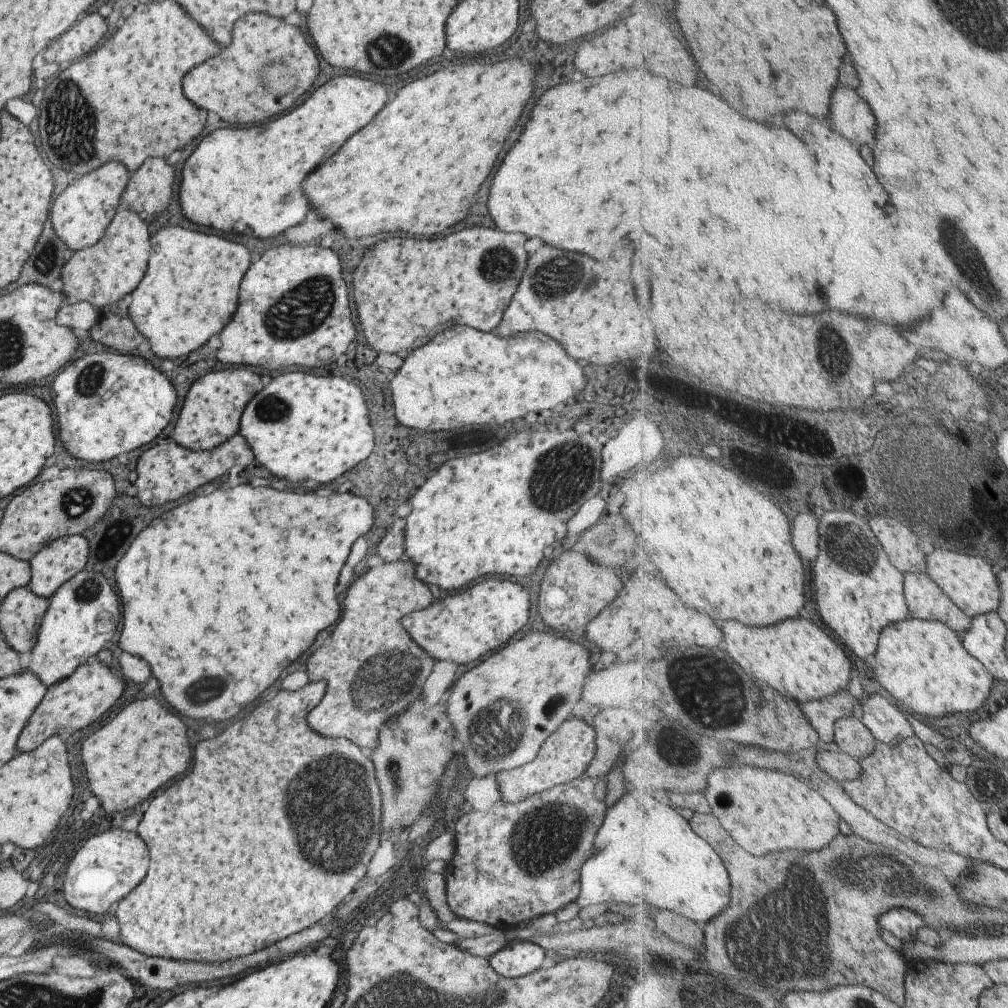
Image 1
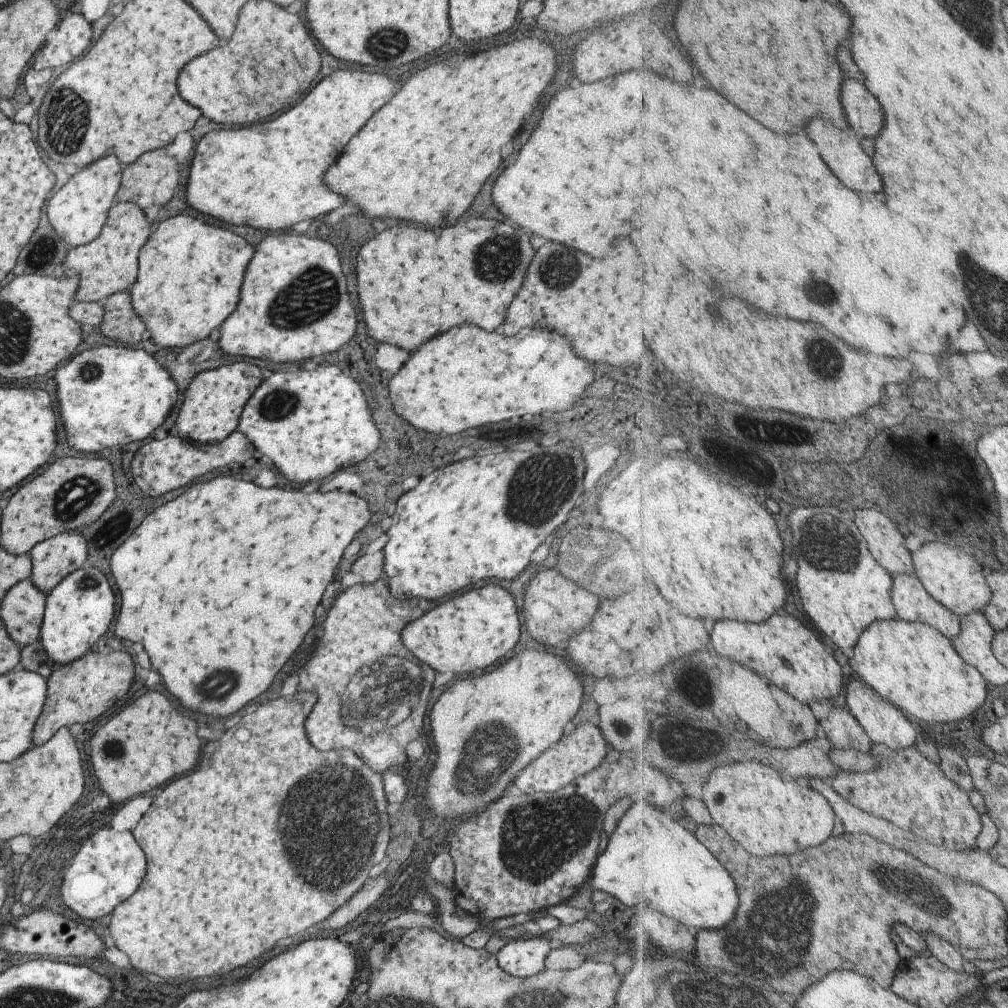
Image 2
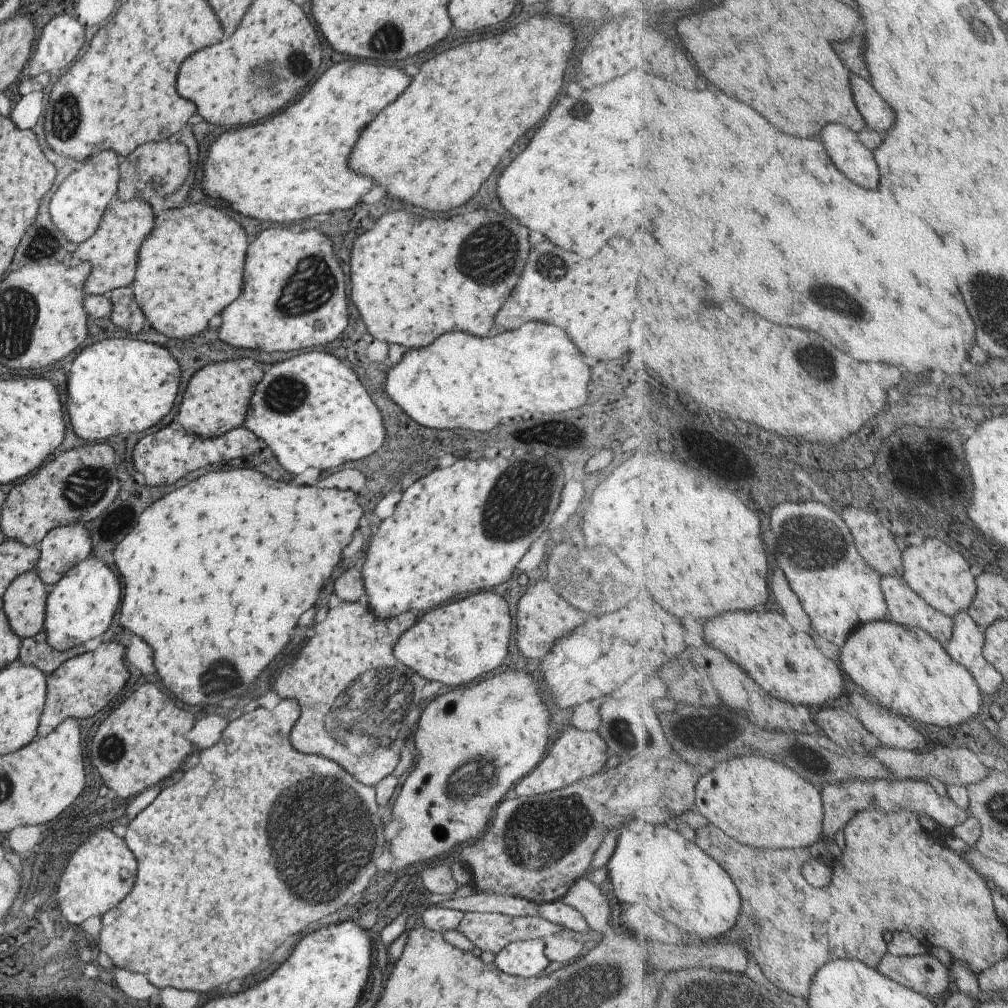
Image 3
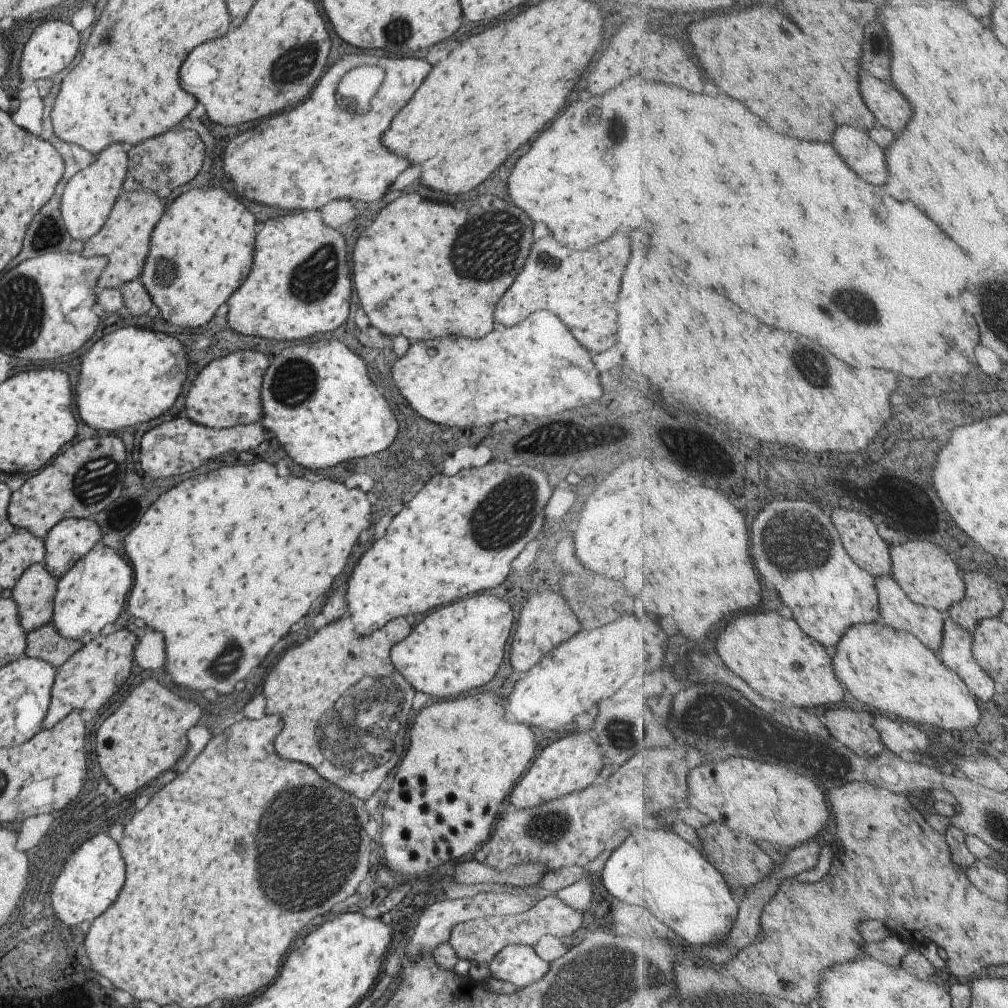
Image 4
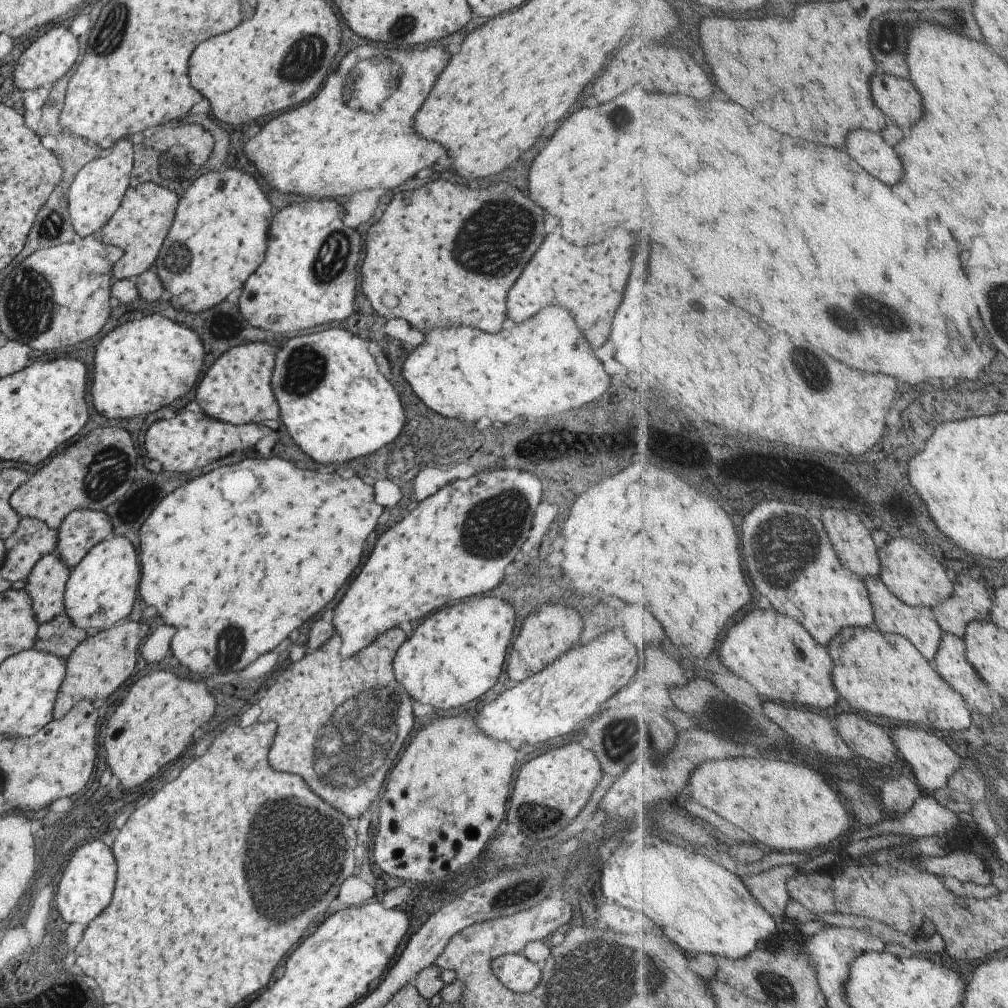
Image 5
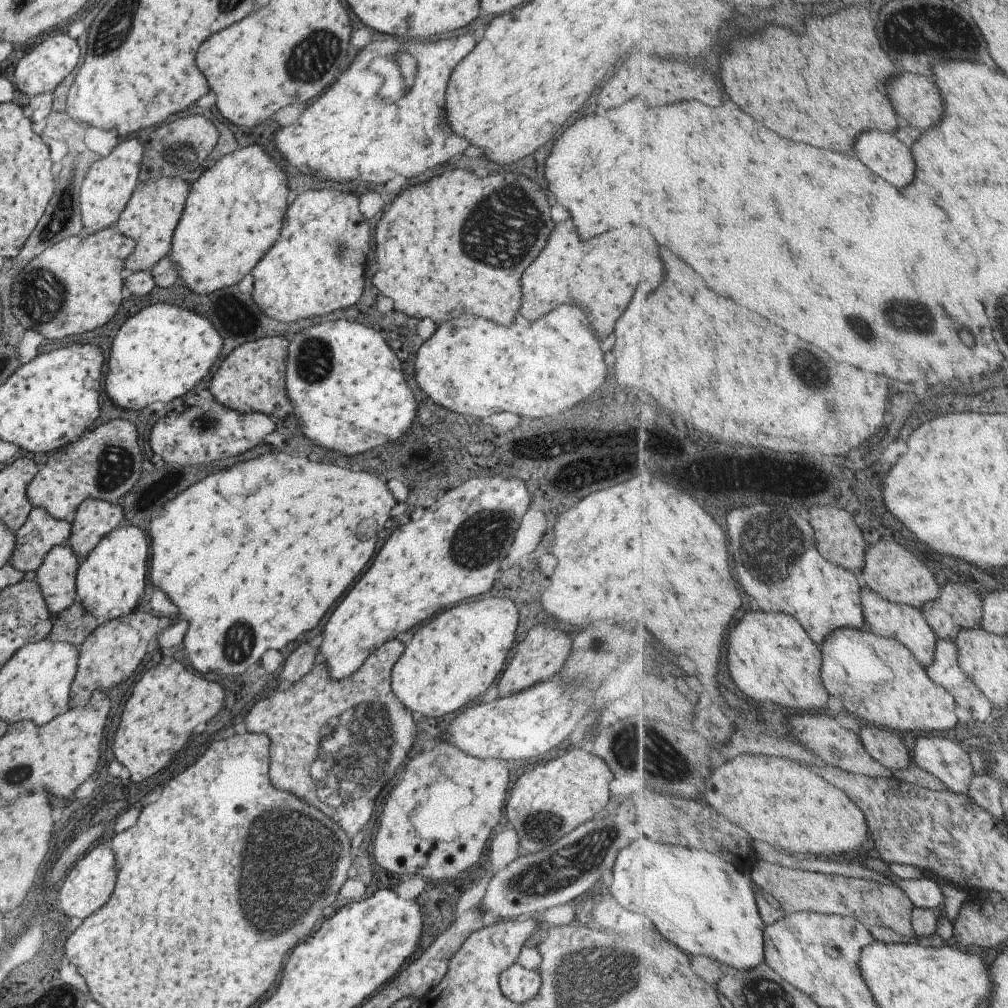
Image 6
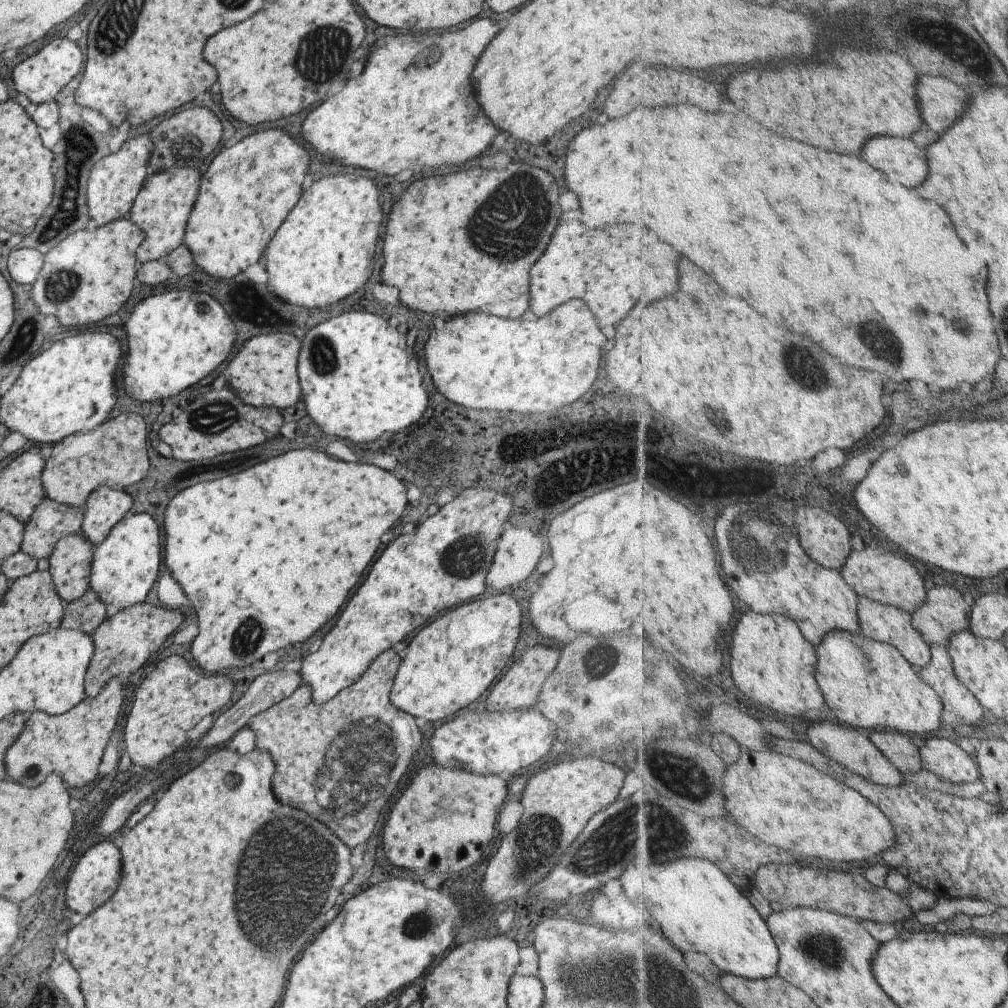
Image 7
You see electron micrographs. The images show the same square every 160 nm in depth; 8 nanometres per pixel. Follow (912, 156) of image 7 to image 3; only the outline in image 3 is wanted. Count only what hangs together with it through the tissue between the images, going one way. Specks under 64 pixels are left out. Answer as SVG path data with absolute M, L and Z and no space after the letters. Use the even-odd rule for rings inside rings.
M827 124L821 138L835 166L849 176L851 182L865 184L865 188L879 188L881 172L875 156L854 130L845 128L843 124Z

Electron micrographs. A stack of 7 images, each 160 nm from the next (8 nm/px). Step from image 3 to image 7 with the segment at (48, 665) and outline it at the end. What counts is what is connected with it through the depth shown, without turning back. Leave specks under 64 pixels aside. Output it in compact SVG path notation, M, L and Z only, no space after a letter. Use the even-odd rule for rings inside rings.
M87 589L77 600L64 605L59 628L80 630L90 635L110 610L91 589Z

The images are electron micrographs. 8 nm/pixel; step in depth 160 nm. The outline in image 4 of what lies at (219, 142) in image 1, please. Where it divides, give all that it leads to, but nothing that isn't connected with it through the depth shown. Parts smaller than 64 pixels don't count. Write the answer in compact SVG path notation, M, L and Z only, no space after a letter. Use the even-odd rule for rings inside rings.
M345 54L339 60L333 62L321 76L319 84L313 88L313 92L295 108L281 112L277 116L271 116L267 120L261 120L255 128L241 132L239 136L231 138L225 146L225 176L233 184L233 190L257 204L273 206L287 212L301 212L301 210L317 210L323 204L331 200L353 200L353 202L375 202L379 200L387 190L391 180L397 174L407 168L407 162L400 156L394 155L379 144L379 134L385 132L389 121L396 115L395 112L411 98L411 94L417 90L421 80L427 76L429 64L425 60L401 60L401 58L375 58L369 54ZM363 64L379 64L385 70L385 78L381 82L381 88L371 98L369 112L357 116L357 112L349 112L349 109L341 102L335 106L335 86L339 84L341 76L355 66Z

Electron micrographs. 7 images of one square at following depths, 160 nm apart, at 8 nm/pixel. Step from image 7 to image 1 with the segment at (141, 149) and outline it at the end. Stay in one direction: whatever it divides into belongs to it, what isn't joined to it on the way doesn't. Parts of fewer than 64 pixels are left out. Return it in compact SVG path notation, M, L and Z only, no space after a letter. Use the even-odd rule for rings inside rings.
M107 162L101 168L80 175L79 178L69 182L49 208L49 223L55 235L71 251L79 251L93 246L107 228L118 208L118 200L127 185L130 173L125 166L117 162Z

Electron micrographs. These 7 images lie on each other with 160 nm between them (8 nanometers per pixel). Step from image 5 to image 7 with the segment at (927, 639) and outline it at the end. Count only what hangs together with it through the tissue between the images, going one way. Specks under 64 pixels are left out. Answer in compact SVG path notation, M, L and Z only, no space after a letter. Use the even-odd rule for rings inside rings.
M861 598L861 632L901 648L913 666L927 666L931 664L931 648L915 628L912 614L905 609Z

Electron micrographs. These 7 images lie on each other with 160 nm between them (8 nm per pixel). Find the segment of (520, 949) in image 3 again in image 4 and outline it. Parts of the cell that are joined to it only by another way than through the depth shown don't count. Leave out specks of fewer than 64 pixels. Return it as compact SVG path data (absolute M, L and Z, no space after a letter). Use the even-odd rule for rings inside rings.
M511 944L501 948L493 959L487 962L490 978L503 982L508 982L515 987L522 989L539 981L548 973L548 965L539 959L539 956L533 952L532 946Z

